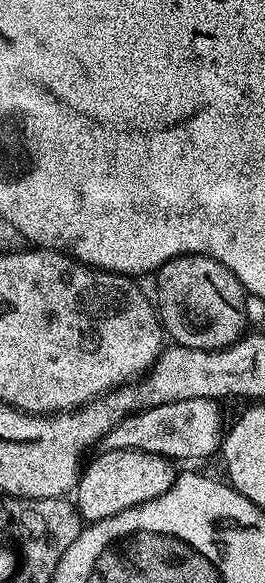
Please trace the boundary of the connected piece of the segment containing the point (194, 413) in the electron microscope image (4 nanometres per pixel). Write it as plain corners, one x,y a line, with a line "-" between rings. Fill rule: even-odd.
186,398
182,402
166,402
162,406
134,412
118,426
114,426
100,440
99,447
106,452
114,450
142,450
165,456
167,460
204,460
221,451
226,420
221,401
210,398

